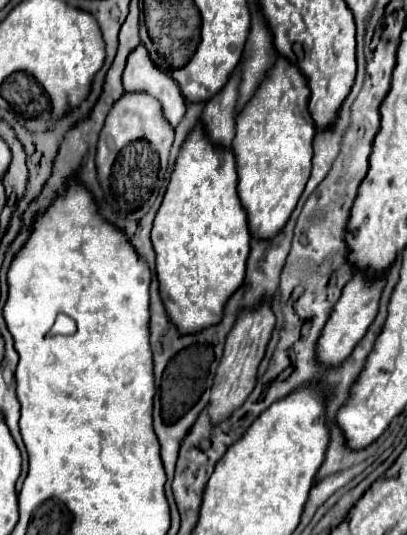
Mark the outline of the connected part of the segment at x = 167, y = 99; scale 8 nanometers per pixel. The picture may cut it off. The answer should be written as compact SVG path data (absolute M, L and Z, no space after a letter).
M142 43L134 53L130 53L122 81L126 93L148 93L158 99L164 117L172 127L176 127L184 119L186 101L182 99L178 85L168 79L166 71L156 69Z

